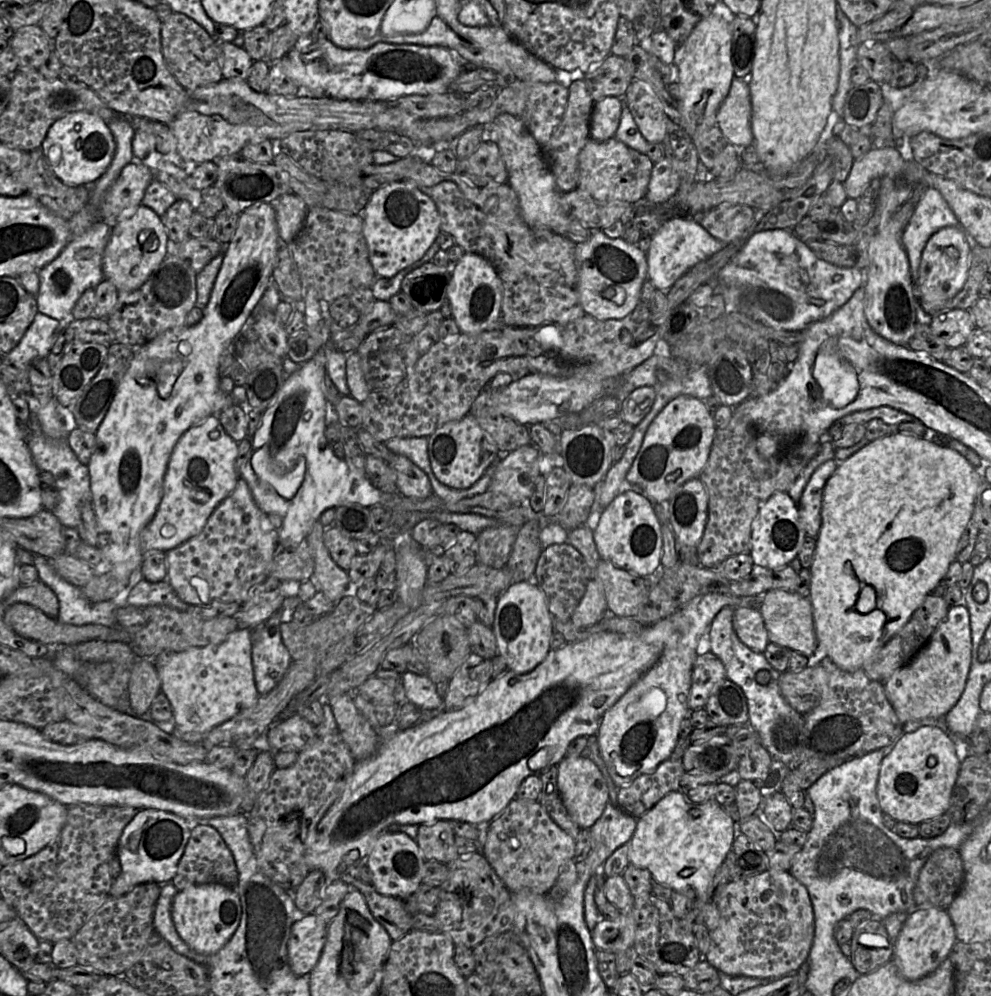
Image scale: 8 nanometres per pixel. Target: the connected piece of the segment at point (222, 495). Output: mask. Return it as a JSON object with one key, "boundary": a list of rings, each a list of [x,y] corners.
{"boundary":[[[218,415],[204,417],[191,426],[174,445],[164,477],[159,506],[140,536],[142,555],[150,550],[168,552],[197,536],[217,506],[235,489],[238,442],[232,439]]]}

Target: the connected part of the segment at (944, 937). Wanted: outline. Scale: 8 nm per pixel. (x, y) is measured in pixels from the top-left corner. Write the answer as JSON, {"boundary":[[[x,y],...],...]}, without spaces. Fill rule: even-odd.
{"boundary":[[[915,907],[905,920],[894,943],[892,961],[899,973],[908,980],[919,980],[934,972],[948,958],[957,943],[954,924],[945,909]]]}

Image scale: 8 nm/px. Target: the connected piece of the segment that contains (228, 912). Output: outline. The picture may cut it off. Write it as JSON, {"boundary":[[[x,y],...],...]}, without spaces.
{"boundary":[[[218,883],[188,886],[175,894],[171,904],[176,931],[190,948],[204,955],[218,952],[230,940],[239,926],[241,912],[235,887]]]}

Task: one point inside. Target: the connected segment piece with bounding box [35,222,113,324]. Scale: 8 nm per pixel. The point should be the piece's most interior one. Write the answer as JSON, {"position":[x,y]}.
{"position":[78,267]}

